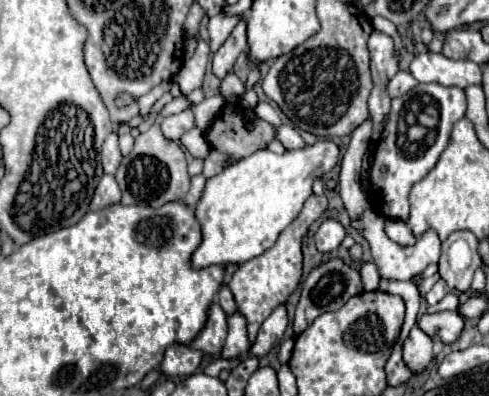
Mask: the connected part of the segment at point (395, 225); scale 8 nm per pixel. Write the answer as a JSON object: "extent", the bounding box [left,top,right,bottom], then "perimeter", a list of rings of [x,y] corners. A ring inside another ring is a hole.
{"extent":[385,220,415,246],"perimeter":[[[385,220],[385,234],[393,240],[393,242],[397,242],[397,244],[401,244],[401,246],[409,246],[409,244],[415,244],[415,236],[413,236],[413,232],[409,230],[409,226],[405,224],[405,222],[401,222],[401,220]]]}

